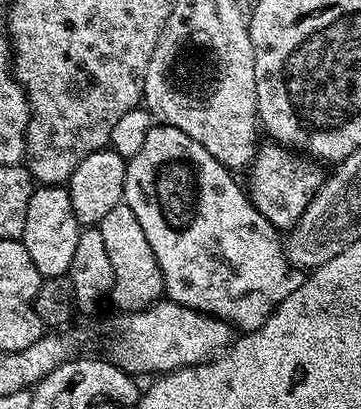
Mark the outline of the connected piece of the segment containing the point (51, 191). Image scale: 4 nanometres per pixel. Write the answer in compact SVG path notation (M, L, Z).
M38 185L31 196L31 204L27 204L27 225L23 227L19 241L27 248L27 256L31 256L31 264L35 264L42 278L66 276L82 229L71 208L71 196L65 186Z

